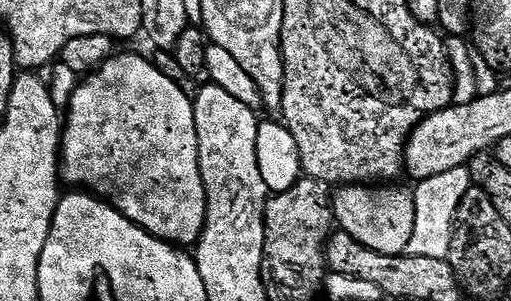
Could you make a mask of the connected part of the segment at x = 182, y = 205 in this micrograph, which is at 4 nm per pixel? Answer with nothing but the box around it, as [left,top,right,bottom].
[61,54,207,246]

